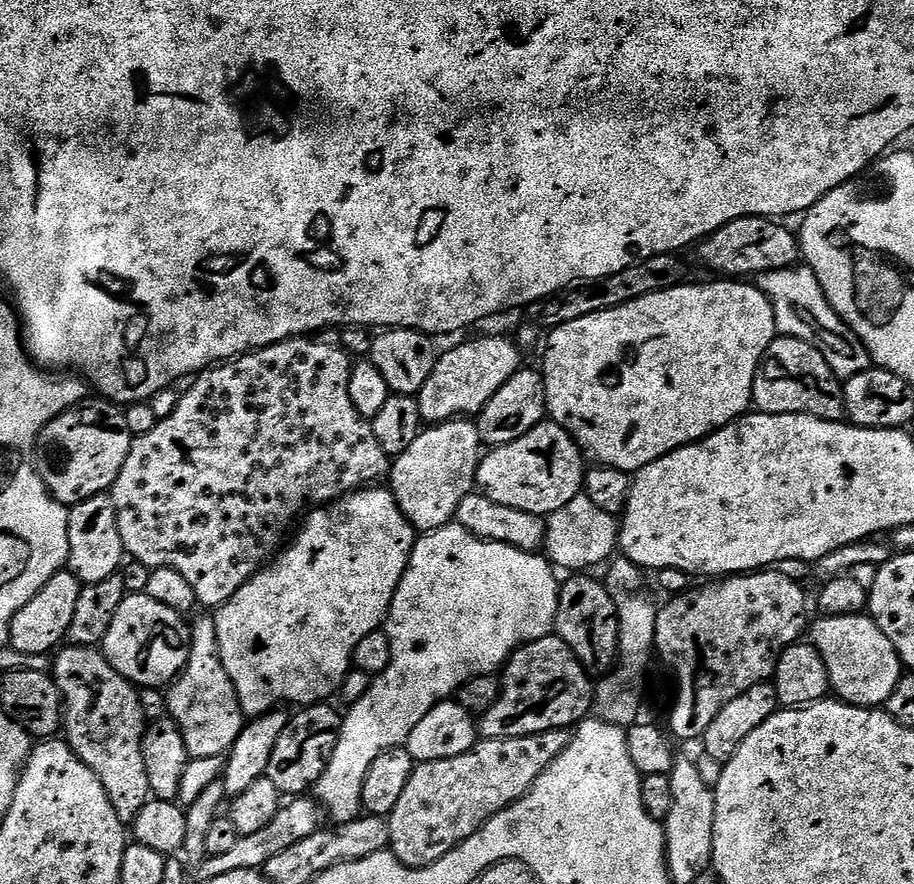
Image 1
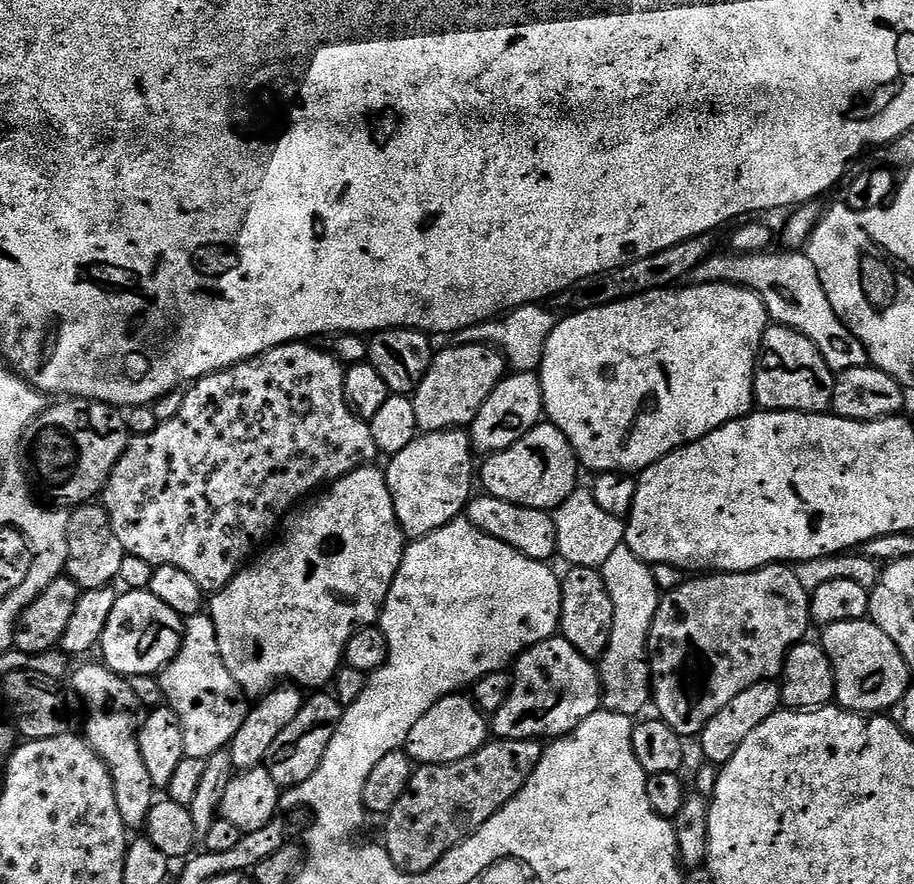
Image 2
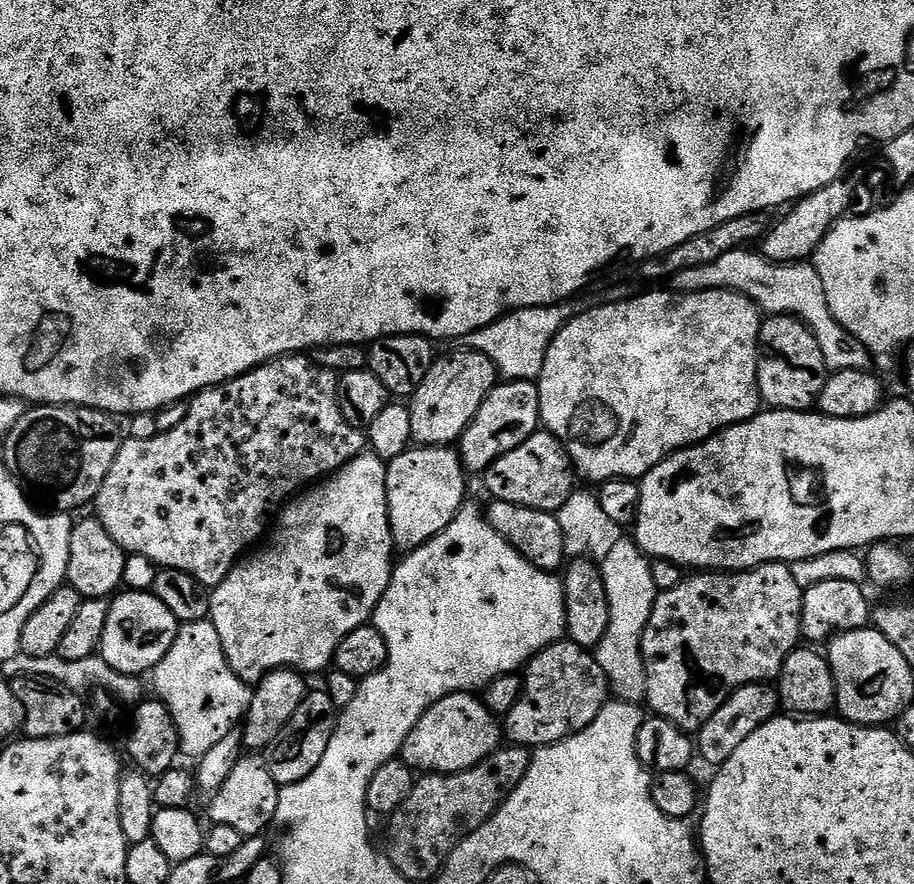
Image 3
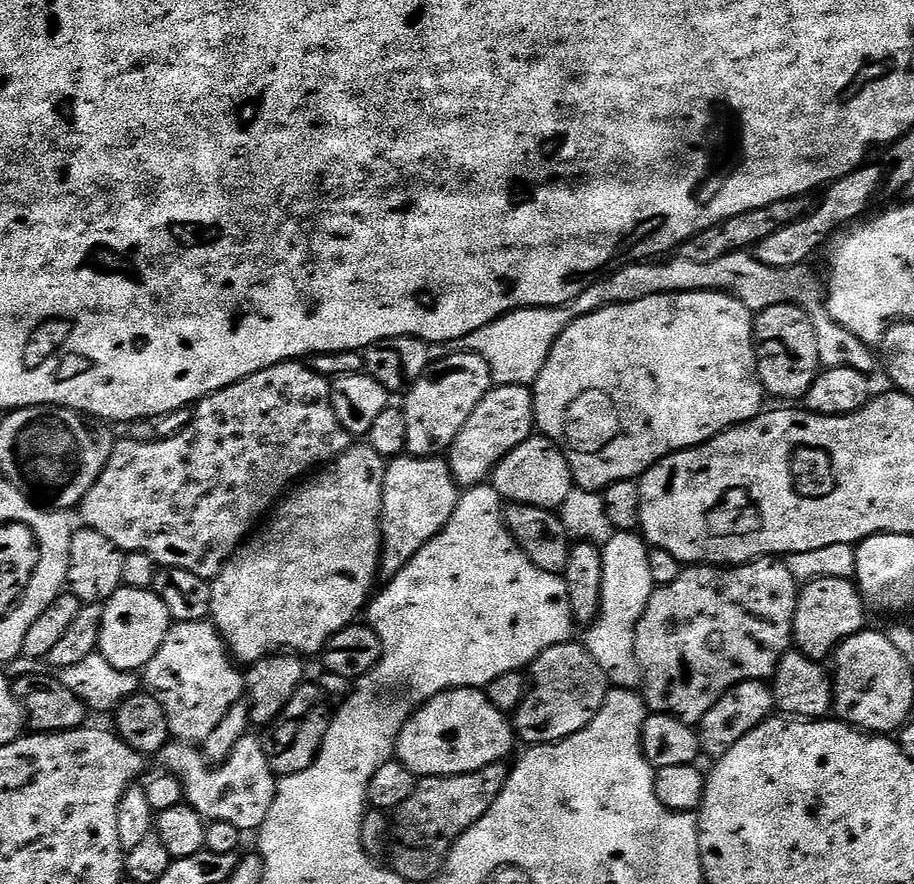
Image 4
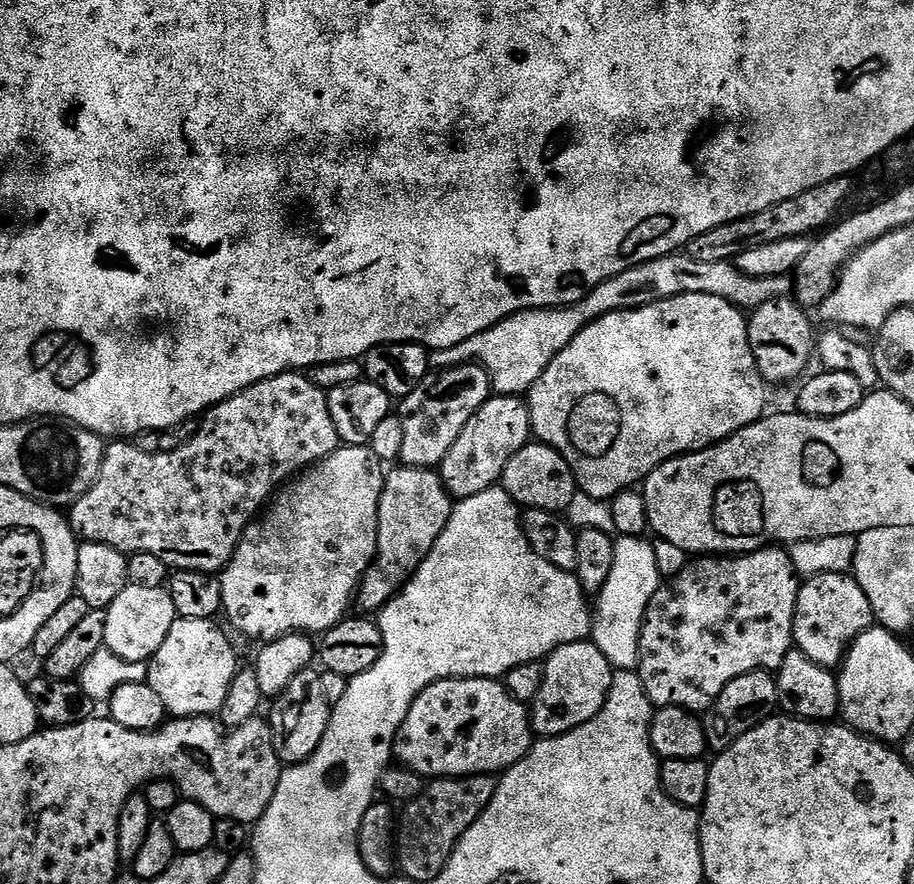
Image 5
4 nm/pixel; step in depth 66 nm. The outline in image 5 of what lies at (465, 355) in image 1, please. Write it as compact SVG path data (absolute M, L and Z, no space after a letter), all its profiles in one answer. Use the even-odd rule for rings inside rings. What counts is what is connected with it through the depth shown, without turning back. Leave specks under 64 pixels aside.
M479 363L459 364L456 368L433 371L412 393L398 404L402 422L401 465L409 468L435 469L450 454L450 446L458 442L458 434L474 418L474 414L493 395L492 383Z

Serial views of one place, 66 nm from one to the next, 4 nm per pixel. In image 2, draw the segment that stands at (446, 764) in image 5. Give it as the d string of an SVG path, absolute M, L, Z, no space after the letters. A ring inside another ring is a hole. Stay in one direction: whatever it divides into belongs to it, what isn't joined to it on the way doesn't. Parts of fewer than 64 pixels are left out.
M457 694L442 698L422 718L418 718L414 730L410 730L406 751L417 765L450 764L470 758L482 745L489 743L490 724L484 713L477 710L467 695Z

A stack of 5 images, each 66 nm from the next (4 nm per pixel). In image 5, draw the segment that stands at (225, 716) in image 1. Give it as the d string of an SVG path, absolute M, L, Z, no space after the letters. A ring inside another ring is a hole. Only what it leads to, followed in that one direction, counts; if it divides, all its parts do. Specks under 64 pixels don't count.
M176 619L166 640L147 661L148 678L146 683L152 687L154 694L162 700L162 706L169 717L191 721L193 718L212 718L222 710L226 702L226 694L230 694L230 686L238 671L236 652L228 641L228 636L219 628L219 623L210 620Z

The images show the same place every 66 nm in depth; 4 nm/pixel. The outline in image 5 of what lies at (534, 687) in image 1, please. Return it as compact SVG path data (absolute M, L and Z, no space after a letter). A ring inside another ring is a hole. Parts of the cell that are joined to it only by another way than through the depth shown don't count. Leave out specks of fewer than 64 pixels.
M591 642L563 646L543 661L544 677L530 705L533 733L540 738L564 736L589 724L610 699L614 669Z

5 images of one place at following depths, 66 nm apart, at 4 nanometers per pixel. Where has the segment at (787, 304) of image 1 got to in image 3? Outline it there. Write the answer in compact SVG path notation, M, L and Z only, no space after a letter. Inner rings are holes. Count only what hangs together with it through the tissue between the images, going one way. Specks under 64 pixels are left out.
M739 248L722 254L722 258L706 266L694 266L671 277L675 291L682 292L737 292L752 301L761 313L768 316L795 316L818 338L822 346L822 358L832 372L842 370L869 371L873 367L872 355L834 318L826 302L826 290L822 290L822 278L815 263L776 264L766 259L759 251Z

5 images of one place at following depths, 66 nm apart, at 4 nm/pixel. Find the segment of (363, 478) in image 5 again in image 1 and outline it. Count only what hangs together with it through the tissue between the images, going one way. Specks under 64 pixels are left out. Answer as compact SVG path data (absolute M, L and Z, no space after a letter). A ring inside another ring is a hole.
M365 486L363 488L359 488L356 492L347 492L344 496L339 496L337 500L332 501L330 504L326 504L323 506L317 506L311 511L307 513L303 517L302 523L299 525L298 531L291 537L290 543L273 559L271 562L264 565L263 568L260 569L259 572L254 573L251 578L247 582L244 583L238 590L238 594L234 594L227 600L226 603L223 604L220 608L215 609L214 619L216 622L216 633L218 634L218 646L220 647L220 657L222 658L222 666L226 670L226 674L230 678L230 682L234 682L234 690L236 691L236 697L238 698L238 702L240 703L240 708L244 711L245 717L255 718L258 716L265 716L268 712L279 709L281 706L288 706L284 704L296 704L295 706L307 706L309 704L323 704L325 702L331 701L333 697L339 693L340 687L342 686L342 682L347 678L349 672L353 671L354 665L352 663L352 655L354 654L354 650L358 646L358 642L362 642L362 638L366 638L366 634L370 634L371 632L379 632L381 631L382 625L387 621L388 611L392 609L392 599L394 598L394 594L398 590L398 582L402 582L402 574L406 574L406 570L408 569L408 563L410 562L410 558L412 557L412 551L414 550L414 546L416 545L418 539L418 533L415 528L413 528L412 523L404 517L402 514L402 510L398 506L398 502L392 496L391 491L387 487L380 488L384 486Z

